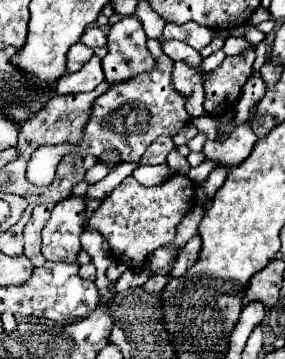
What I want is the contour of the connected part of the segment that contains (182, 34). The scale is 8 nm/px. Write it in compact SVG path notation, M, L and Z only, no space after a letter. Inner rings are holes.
M167 23L167 25L165 25L165 31L163 31L163 37L165 37L165 39L185 41L185 43L189 43L193 49L199 49L199 51L201 51L205 45L211 43L213 31L211 31L209 27L203 27L203 25L197 25L197 23L185 23L185 25Z

